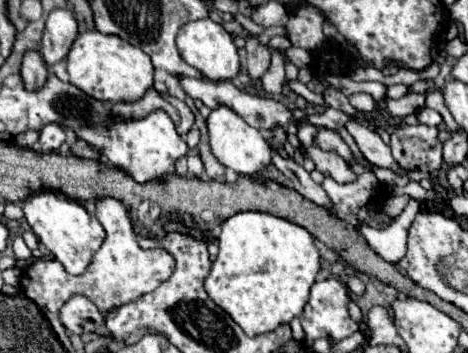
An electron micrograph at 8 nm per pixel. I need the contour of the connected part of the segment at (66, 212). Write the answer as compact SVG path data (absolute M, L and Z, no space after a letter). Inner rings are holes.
M52 190L30 192L22 204L22 210L32 232L54 254L54 258L66 268L66 272L74 276L84 274L88 264L92 262L94 252L102 246L102 240L106 238L106 232L98 224L96 216L88 212L88 208L82 206L80 202L68 198L62 192L52 192Z

